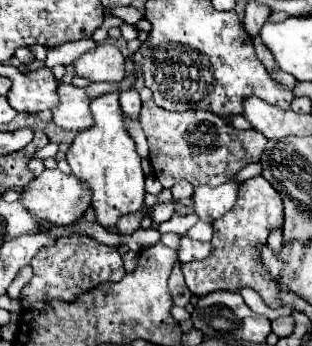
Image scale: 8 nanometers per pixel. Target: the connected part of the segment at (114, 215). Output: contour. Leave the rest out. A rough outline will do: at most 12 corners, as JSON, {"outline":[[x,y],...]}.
{"outline":[[120,92],[90,102],[68,148],[98,224],[144,204],[144,172]]}

